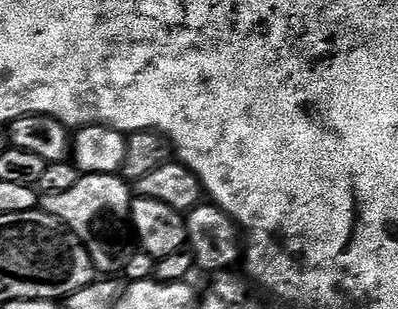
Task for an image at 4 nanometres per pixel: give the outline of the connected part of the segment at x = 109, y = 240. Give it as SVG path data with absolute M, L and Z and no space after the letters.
M121 174L83 175L82 179L76 181L76 185L72 185L72 189L68 189L65 193L42 195L40 207L52 217L56 217L72 234L77 235L83 243L88 245L90 254L94 256L95 272L106 277L114 277L125 272L128 261L134 256L136 250L136 236L130 225L131 198L131 184L123 179Z

